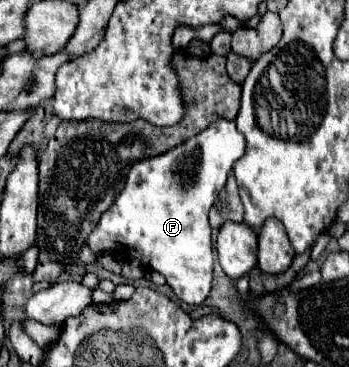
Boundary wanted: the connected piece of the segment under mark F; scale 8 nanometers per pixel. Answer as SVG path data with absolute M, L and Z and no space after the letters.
M214 120L198 136L166 154L138 160L126 178L124 190L100 216L88 236L94 256L112 252L122 260L138 258L146 268L166 276L176 296L200 304L212 284L212 240L208 212L226 184L232 164L244 156L246 138L230 120Z

